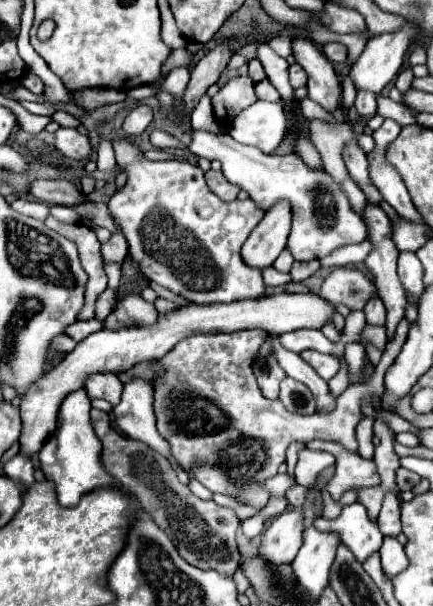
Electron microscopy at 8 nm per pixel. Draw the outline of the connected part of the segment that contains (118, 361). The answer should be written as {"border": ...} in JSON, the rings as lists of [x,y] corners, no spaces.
{"border":[[[279,293],[279,295],[265,295],[261,299],[245,299],[237,303],[213,303],[213,305],[195,305],[187,303],[183,307],[177,307],[173,311],[167,311],[157,317],[157,323],[145,325],[145,323],[135,323],[129,327],[117,327],[117,329],[101,329],[85,337],[83,341],[77,343],[77,347],[65,355],[65,359],[49,369],[33,387],[27,389],[27,393],[21,399],[21,419],[23,419],[23,431],[19,439],[19,455],[33,457],[49,435],[57,429],[57,415],[59,415],[59,403],[65,399],[65,395],[73,393],[75,389],[83,389],[85,379],[95,373],[115,373],[119,375],[121,371],[129,371],[129,367],[159,359],[167,351],[173,349],[181,339],[193,335],[193,333],[215,333],[215,331],[241,331],[241,329],[253,329],[261,327],[267,329],[271,335],[281,335],[287,331],[295,331],[301,327],[311,327],[319,329],[323,327],[335,313],[335,307],[313,295],[313,293]]]}

